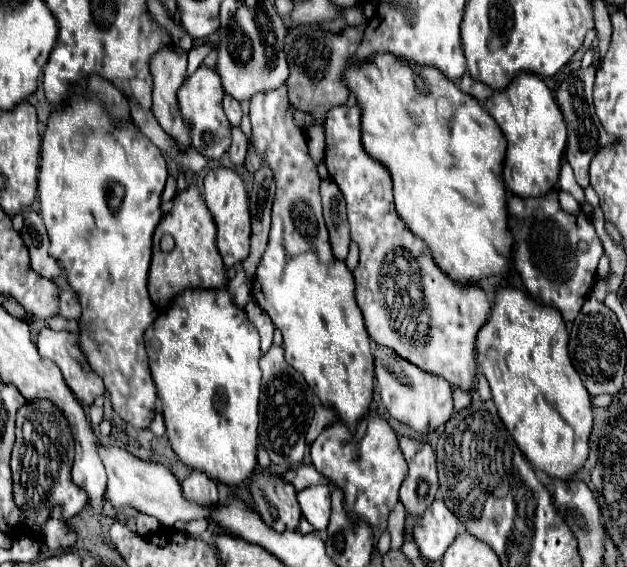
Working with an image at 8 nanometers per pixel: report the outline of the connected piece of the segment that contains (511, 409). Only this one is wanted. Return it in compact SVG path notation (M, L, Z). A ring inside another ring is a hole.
M506 285L498 287L488 321L478 331L476 339L478 365L484 371L492 399L498 407L498 415L504 421L510 435L518 443L526 459L542 469L550 477L570 479L588 457L588 437L593 426L593 406L590 395L576 373L568 355L568 331L562 315L556 309L528 297L524 289Z

